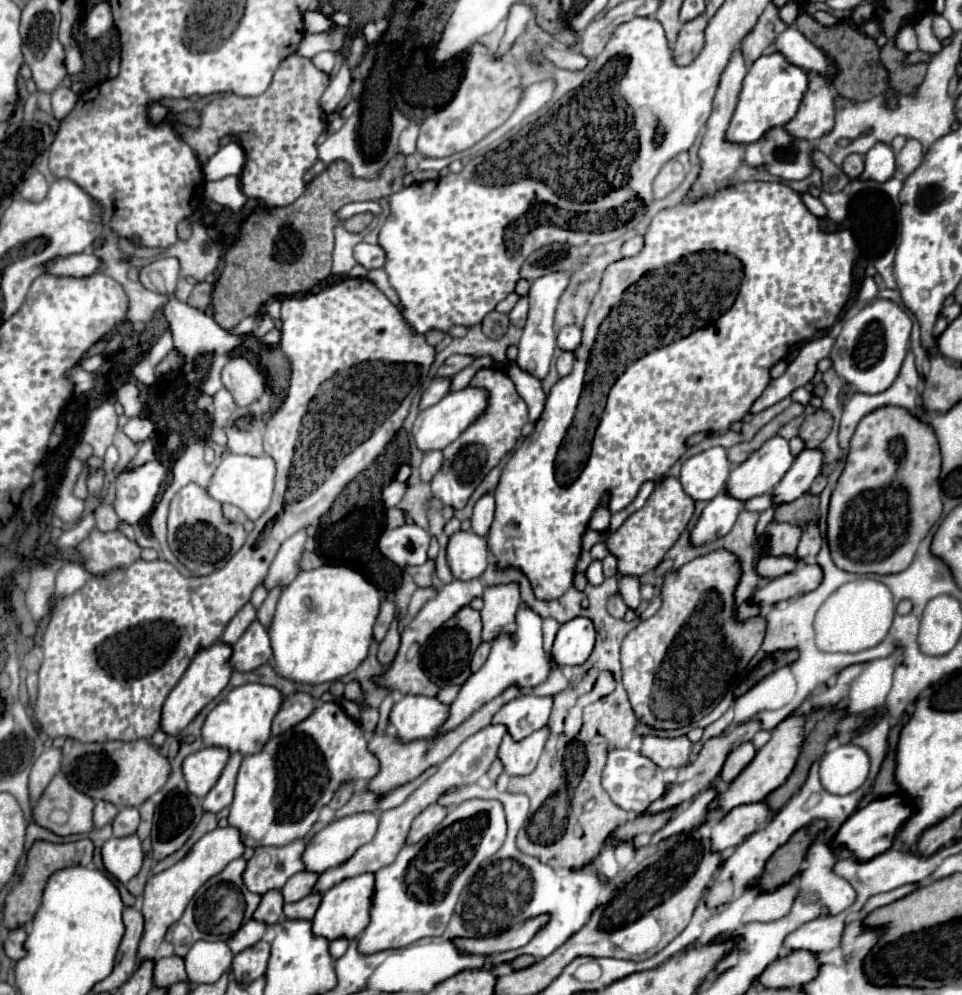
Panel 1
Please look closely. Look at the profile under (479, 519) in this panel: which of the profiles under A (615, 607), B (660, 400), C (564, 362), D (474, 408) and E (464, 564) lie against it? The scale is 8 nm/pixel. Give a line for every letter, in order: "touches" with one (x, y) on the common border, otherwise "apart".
A: apart
B: touches (494, 514)
C: apart
D: apart
E: touches (477, 533)

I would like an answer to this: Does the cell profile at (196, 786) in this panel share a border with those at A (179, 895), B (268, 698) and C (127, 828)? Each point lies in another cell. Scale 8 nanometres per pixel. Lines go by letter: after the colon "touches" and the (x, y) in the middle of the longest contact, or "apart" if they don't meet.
A: apart
B: touches (218, 747)
C: apart

